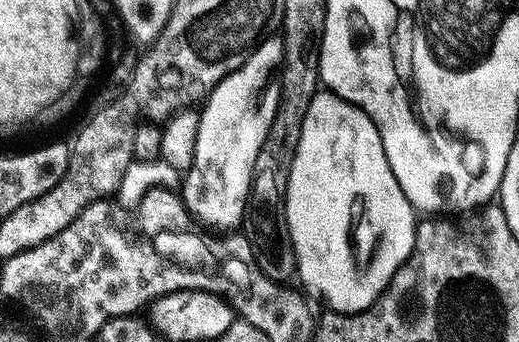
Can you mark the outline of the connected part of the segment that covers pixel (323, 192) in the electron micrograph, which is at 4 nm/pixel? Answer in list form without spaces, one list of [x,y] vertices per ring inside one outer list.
[[[319,89],[315,98],[308,104],[308,112],[304,116],[302,138],[294,153],[294,160],[290,165],[290,175],[286,185],[286,230],[290,233],[290,243],[294,249],[297,281],[302,281],[318,298],[323,298],[327,307],[341,314],[358,314],[367,310],[386,290],[390,283],[390,275],[395,274],[408,260],[414,250],[414,232],[416,229],[416,211],[414,205],[404,196],[400,184],[396,184],[396,176],[392,176],[392,168],[388,168],[388,158],[384,156],[384,144],[380,140],[380,132],[376,124],[360,108],[356,108],[343,98],[336,97],[328,90]]]

